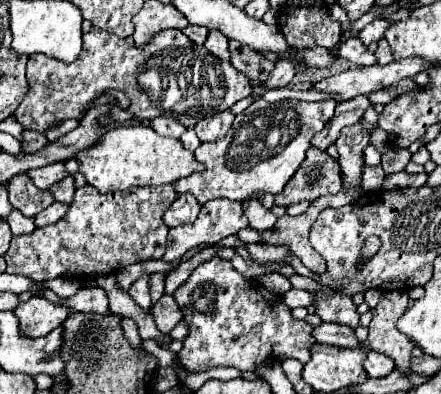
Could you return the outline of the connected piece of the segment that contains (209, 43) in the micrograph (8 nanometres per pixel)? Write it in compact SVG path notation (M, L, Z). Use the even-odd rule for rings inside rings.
M210 31L204 47L212 55L216 55L218 59L224 59L226 61L230 57L230 53L228 53L228 37L226 35L220 35L220 31Z

